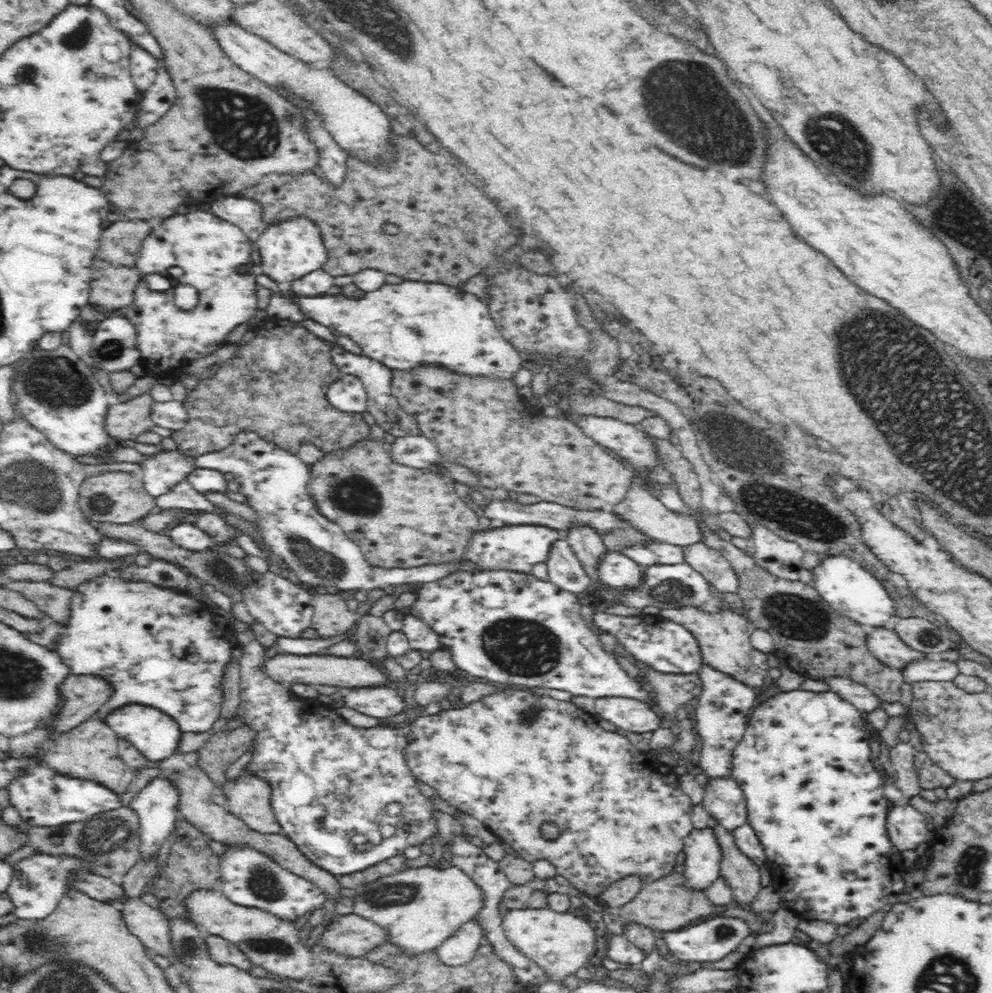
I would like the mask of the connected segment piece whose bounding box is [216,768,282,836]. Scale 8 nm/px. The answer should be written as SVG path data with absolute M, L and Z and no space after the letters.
M244 768L238 780L226 778L226 782L222 786L216 784L216 788L216 794L226 796L228 812L244 820L252 832L276 836L282 830L272 806L270 780Z

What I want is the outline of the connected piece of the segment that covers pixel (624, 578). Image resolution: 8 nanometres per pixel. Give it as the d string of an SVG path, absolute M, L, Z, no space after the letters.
M610 552L602 558L598 576L602 584L606 584L610 590L622 592L622 594L634 594L642 590L644 578L646 578L646 568L640 566L638 562L630 560L624 554Z

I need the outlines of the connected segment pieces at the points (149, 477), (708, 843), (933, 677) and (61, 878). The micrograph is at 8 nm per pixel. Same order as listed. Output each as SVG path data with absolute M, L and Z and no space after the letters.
M118 446L106 458L110 458L110 462L140 464L142 468L138 474L142 478L146 478L146 490L156 498L160 494L170 492L180 482L188 480L188 476L194 470L198 470L198 466L194 466L194 458L180 452L174 446L168 446L166 450L162 450L162 454L156 454L156 456L144 456L144 454L136 452L134 448Z
M712 828L694 830L684 844L684 890L690 894L704 894L716 878L722 876L722 848Z
M920 660L916 664L908 664L904 670L904 680L908 684L916 682L954 682L960 676L960 668L956 662L948 660Z
M32 854L26 860L20 860L12 866L14 876L6 888L8 900L14 904L14 914L24 920L42 920L50 916L62 898L68 896L70 888L82 882L90 872L82 866L80 860L70 856L48 856L48 854Z

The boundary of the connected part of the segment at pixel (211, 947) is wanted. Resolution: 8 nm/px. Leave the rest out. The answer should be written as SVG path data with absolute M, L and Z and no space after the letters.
M212 934L206 938L206 954L218 966L236 966L236 968L242 968L246 972L252 970L252 964L244 956L244 952L236 944L228 942L222 936Z

